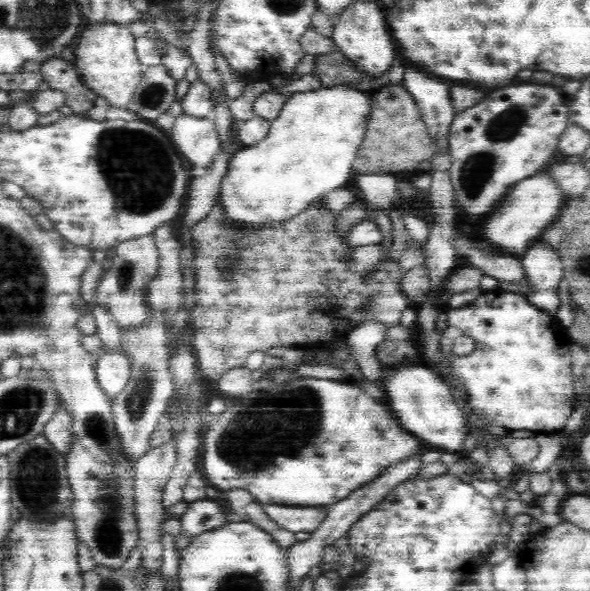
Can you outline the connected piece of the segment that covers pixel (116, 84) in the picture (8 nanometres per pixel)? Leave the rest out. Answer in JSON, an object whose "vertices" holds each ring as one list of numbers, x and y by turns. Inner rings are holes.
{"vertices":[[94,23,83,30,79,44,74,46,73,65,87,88,97,97,105,98,110,107,125,109,131,102,143,76,143,66,135,53,135,37,130,28,115,23]]}

